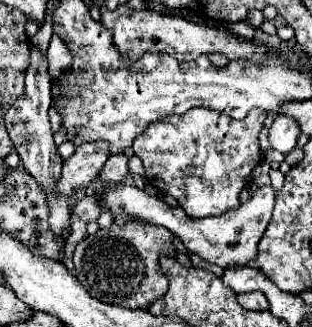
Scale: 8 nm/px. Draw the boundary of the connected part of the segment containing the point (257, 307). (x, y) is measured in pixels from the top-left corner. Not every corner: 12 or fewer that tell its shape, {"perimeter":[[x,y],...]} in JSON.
{"perimeter":[[240,293],[238,303],[250,311],[268,309],[264,293]]}

